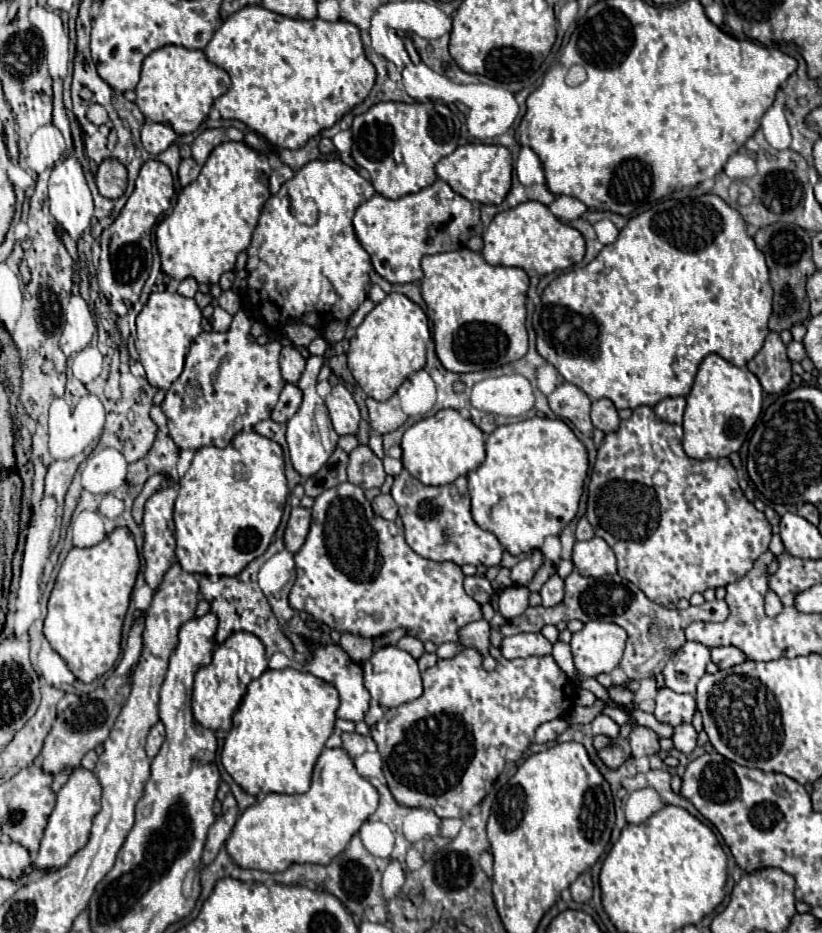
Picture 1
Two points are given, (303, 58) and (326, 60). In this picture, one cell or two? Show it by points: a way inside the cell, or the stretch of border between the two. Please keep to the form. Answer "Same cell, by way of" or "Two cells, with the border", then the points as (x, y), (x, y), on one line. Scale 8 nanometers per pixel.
Same cell, by way of (317, 51)

